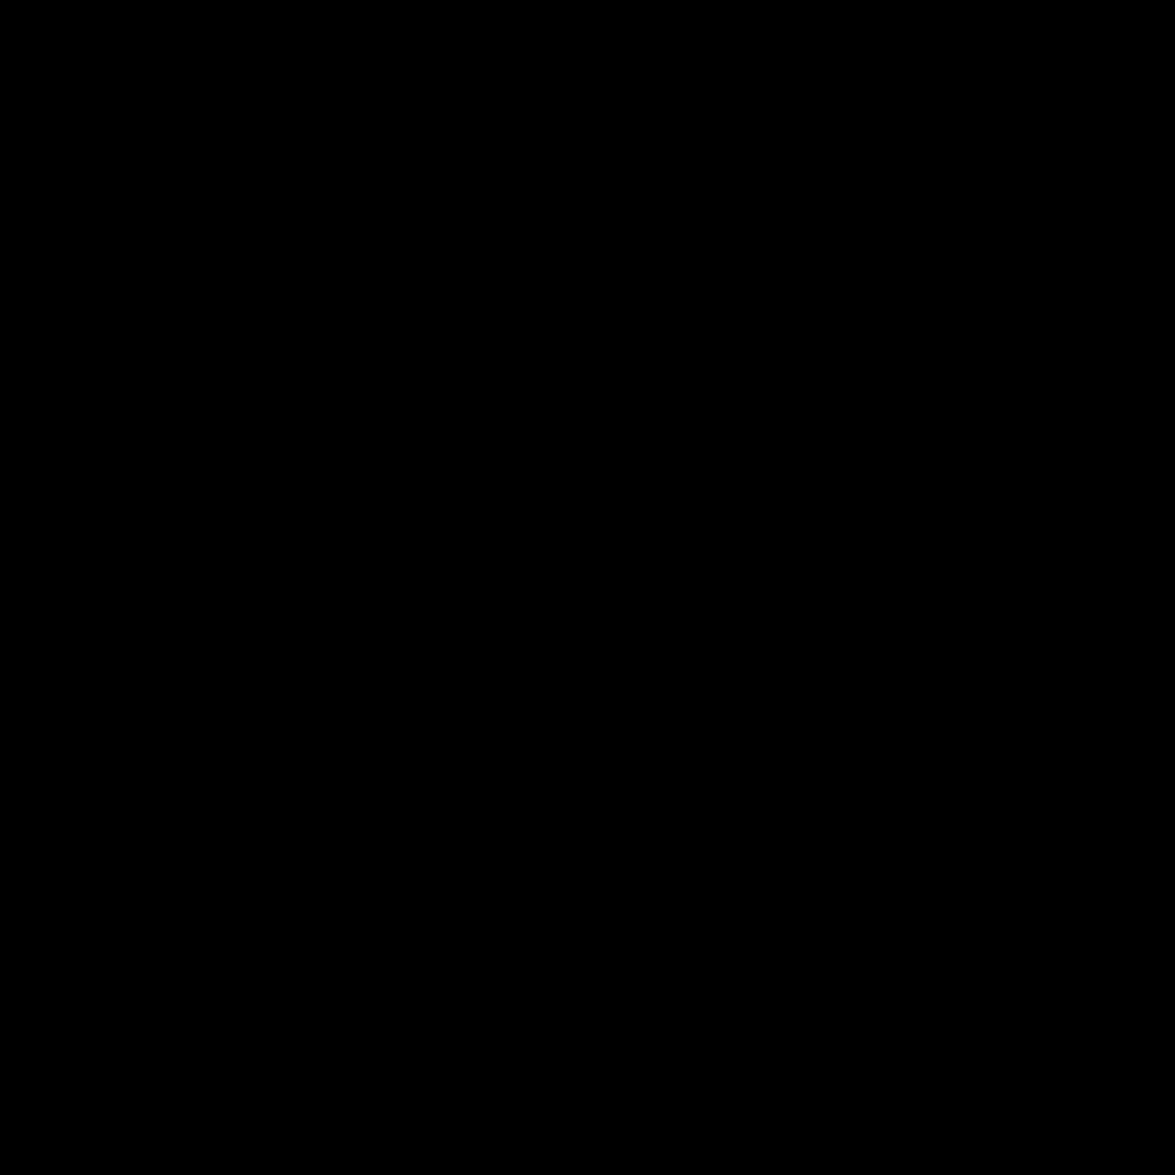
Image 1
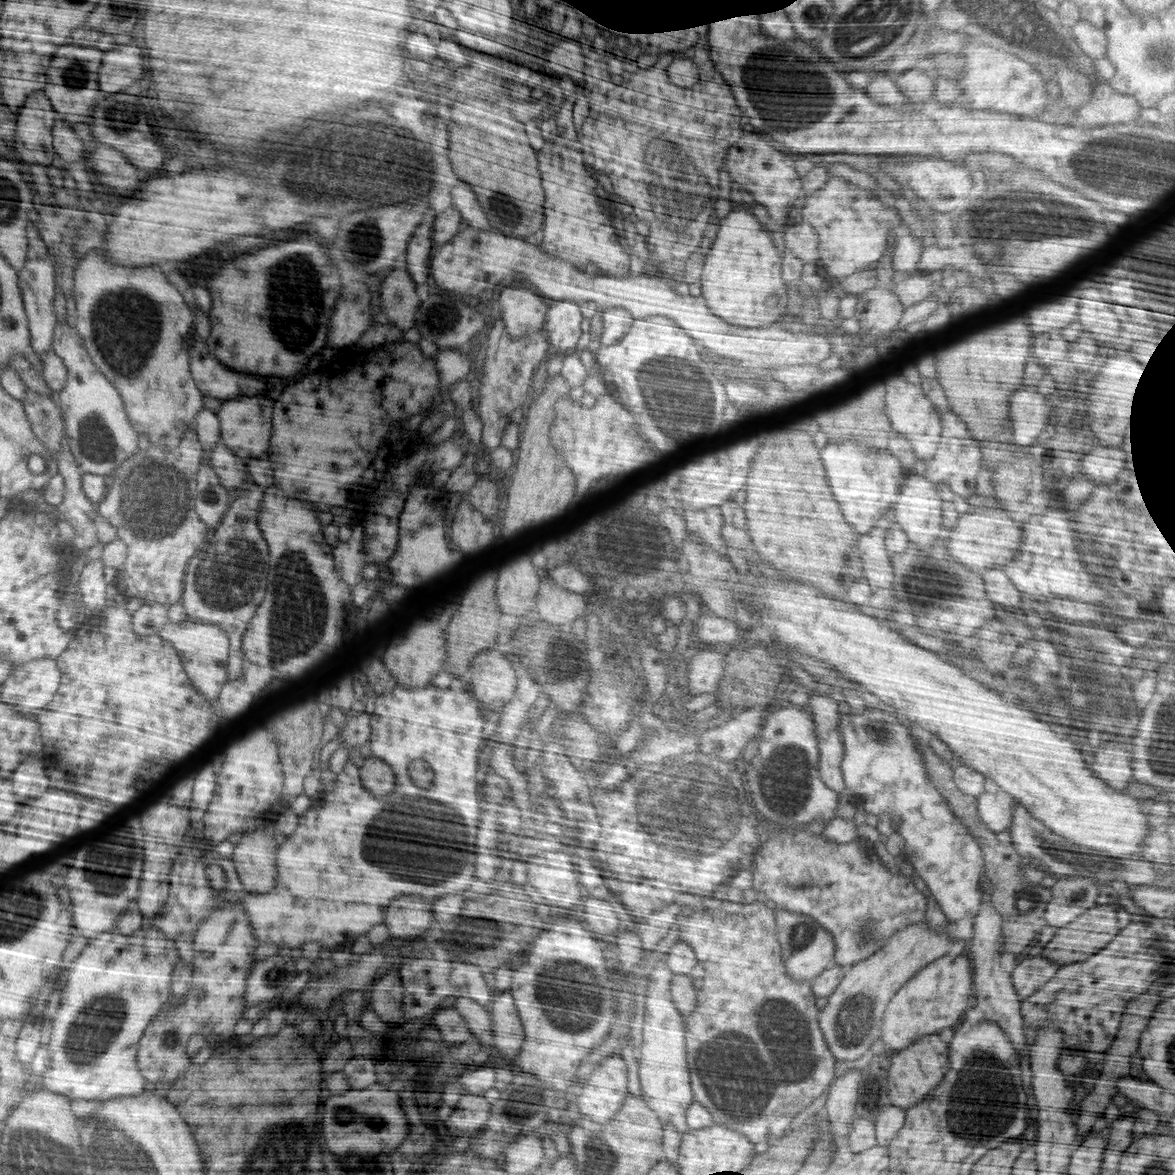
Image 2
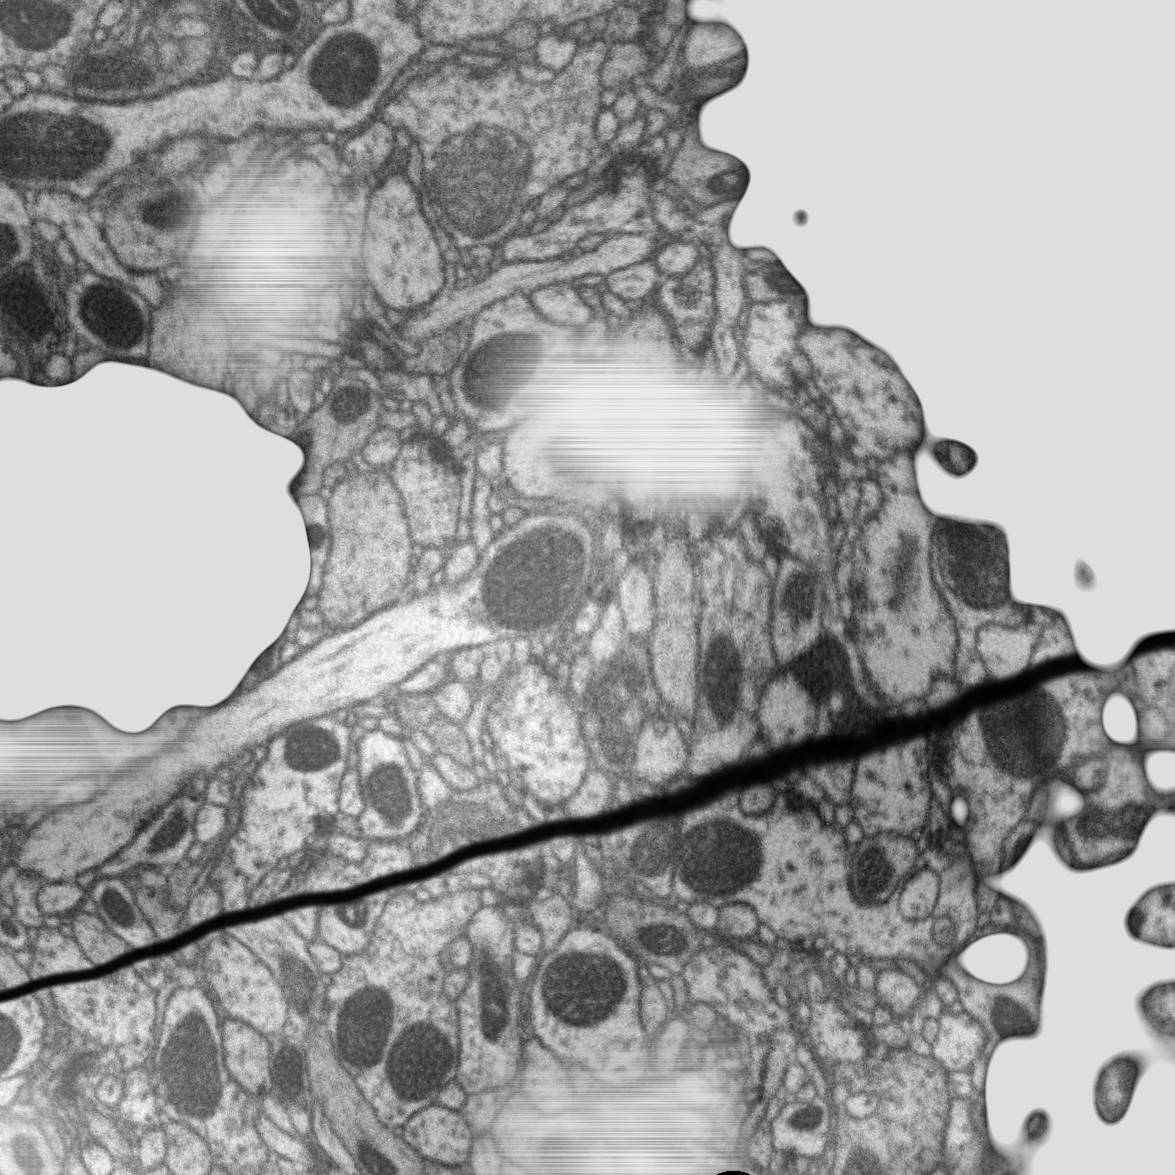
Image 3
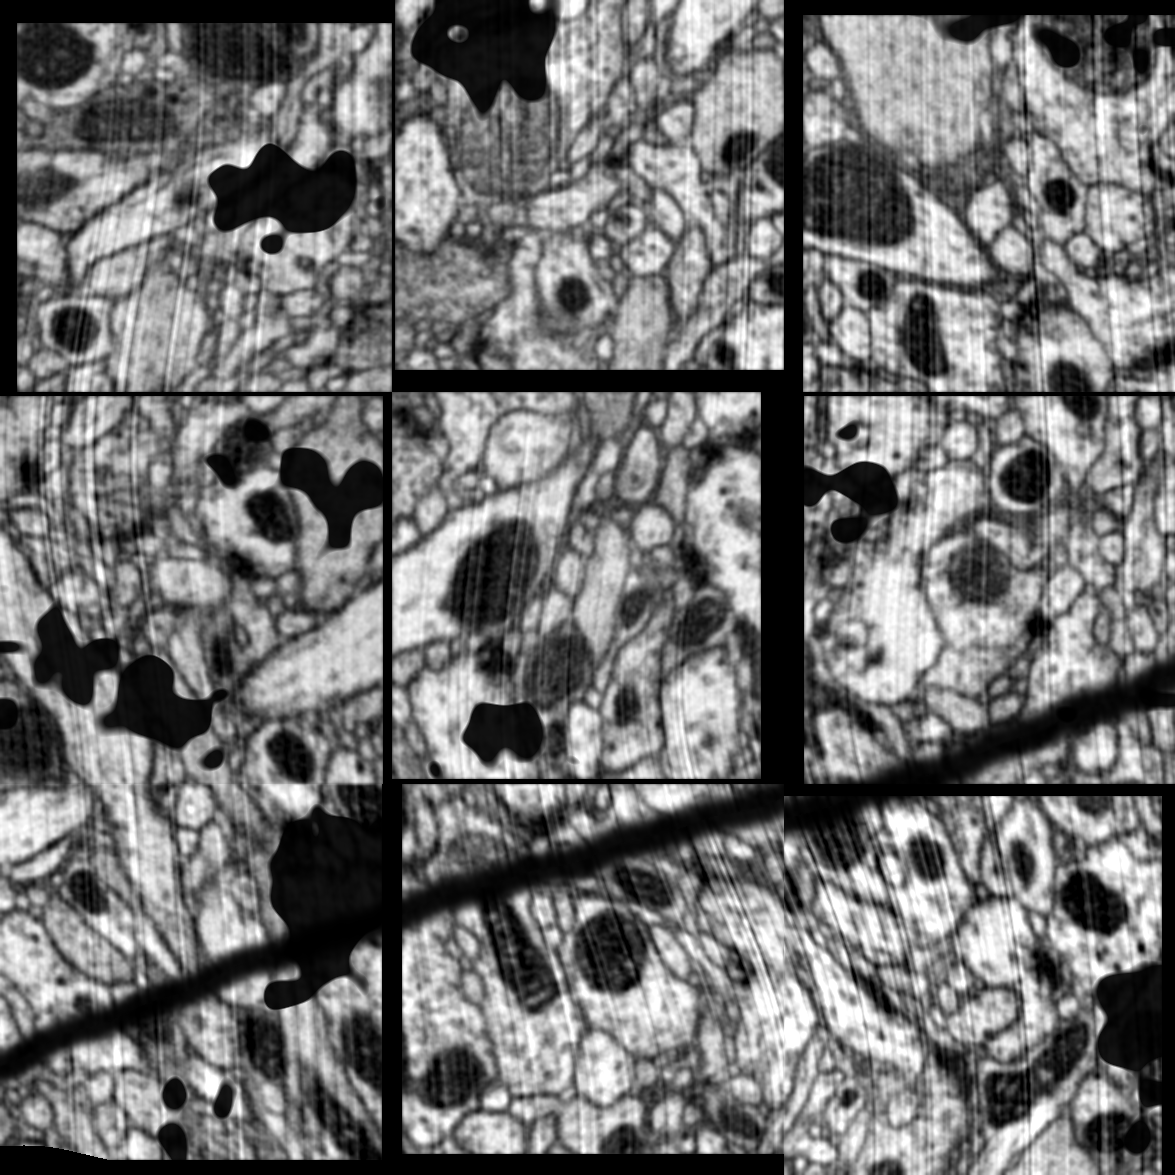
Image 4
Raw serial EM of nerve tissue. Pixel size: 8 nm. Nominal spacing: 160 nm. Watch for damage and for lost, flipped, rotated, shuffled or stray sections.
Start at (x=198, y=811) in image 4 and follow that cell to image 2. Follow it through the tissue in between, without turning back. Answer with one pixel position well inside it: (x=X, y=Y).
(x=994, y=809)

